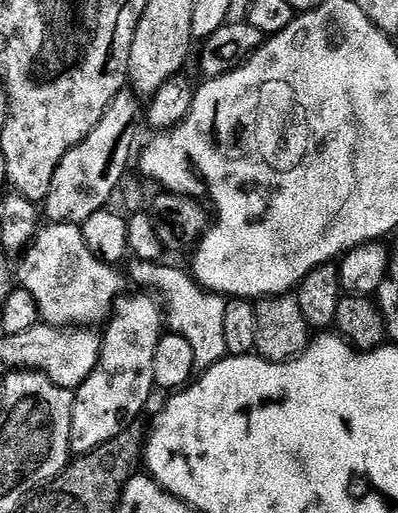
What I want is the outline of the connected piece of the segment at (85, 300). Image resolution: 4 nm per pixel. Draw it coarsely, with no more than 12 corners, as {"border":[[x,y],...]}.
{"border":[[79,225],[39,227],[16,268],[45,323],[105,321],[119,269]]}

